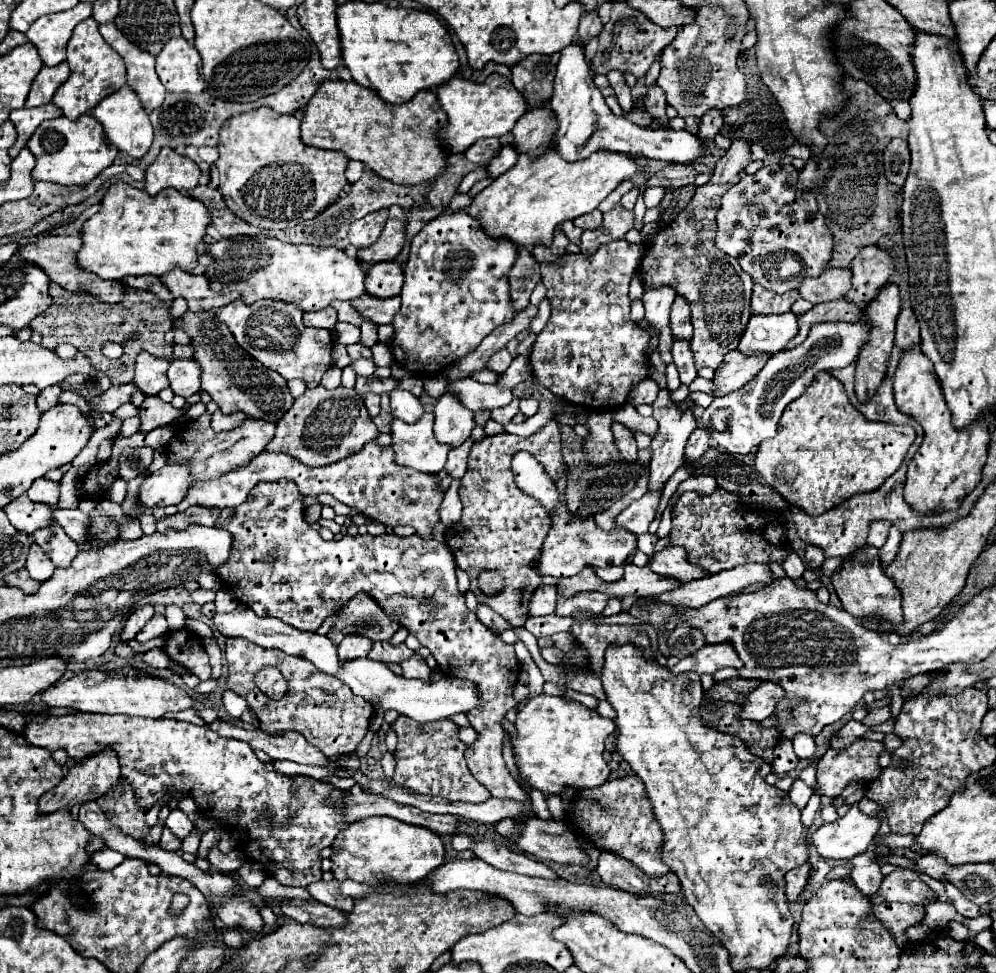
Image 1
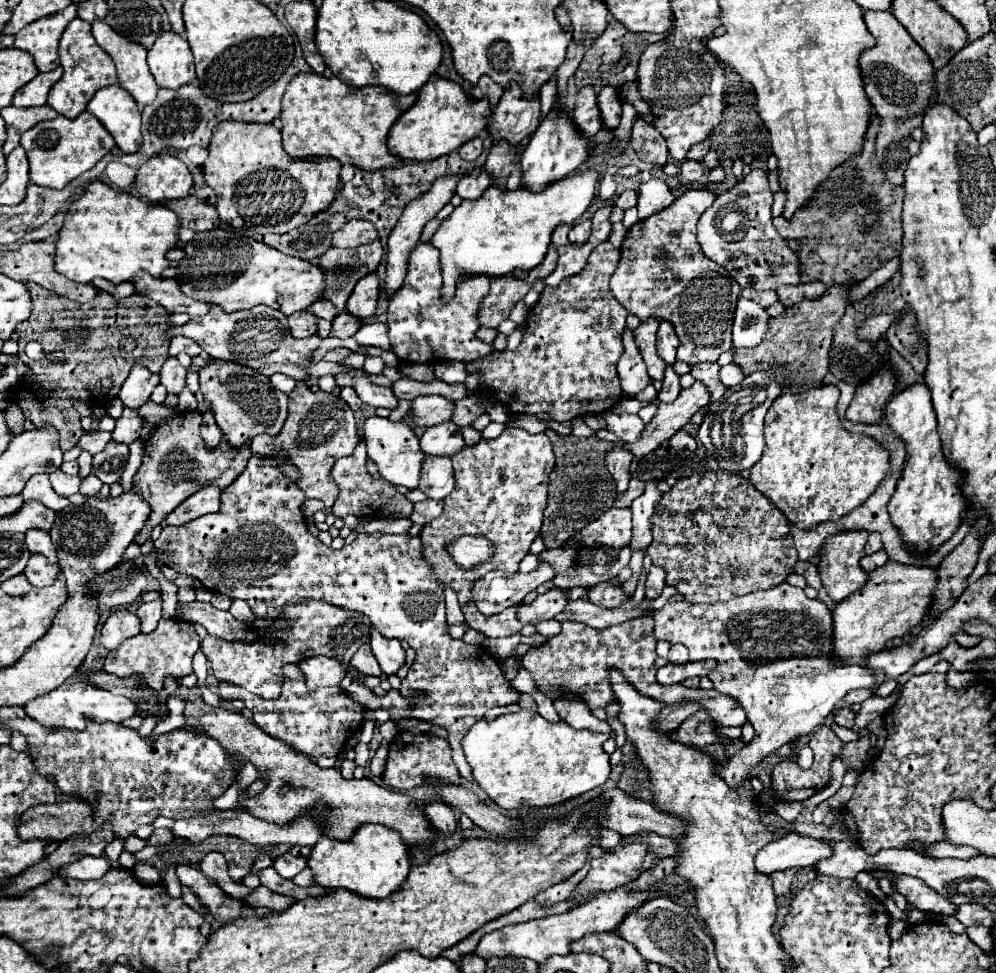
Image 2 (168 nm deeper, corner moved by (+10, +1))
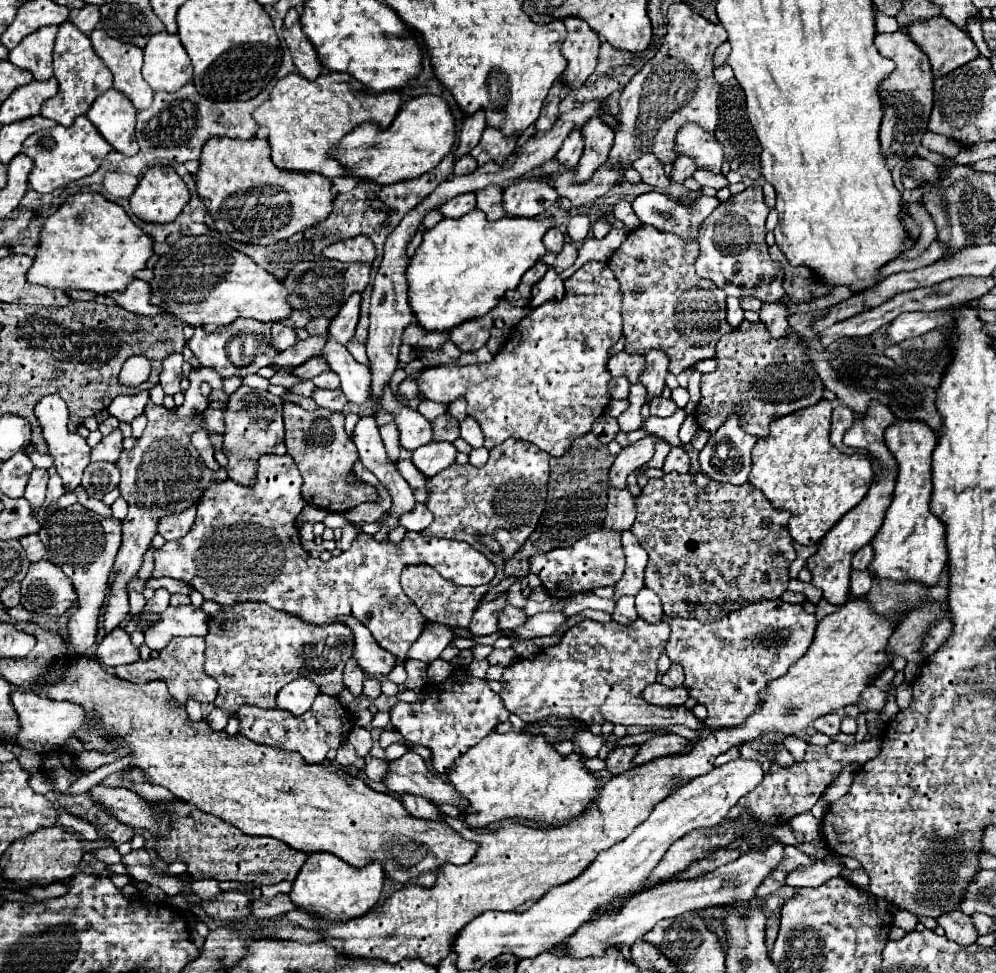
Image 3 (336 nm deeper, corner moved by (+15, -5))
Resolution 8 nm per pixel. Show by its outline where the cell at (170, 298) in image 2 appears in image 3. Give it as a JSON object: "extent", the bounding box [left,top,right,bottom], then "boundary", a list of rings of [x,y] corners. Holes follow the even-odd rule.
{"extent":[111,281,161,315],"boundary":[[[131,281],[125,291],[121,293],[111,293],[115,303],[123,307],[125,311],[131,313],[141,313],[141,315],[157,315],[161,313],[159,307],[149,303],[149,285],[145,281]]]}

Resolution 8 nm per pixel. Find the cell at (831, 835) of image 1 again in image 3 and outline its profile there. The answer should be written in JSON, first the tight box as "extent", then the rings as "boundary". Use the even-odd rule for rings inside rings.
{"extent":[565,845,783,957],"boundary":[[[771,845],[767,851],[759,853],[759,851],[749,851],[749,853],[743,853],[737,861],[733,863],[727,863],[723,867],[717,867],[715,871],[711,873],[705,873],[701,877],[695,877],[695,879],[689,879],[689,881],[673,881],[673,883],[667,883],[667,885],[661,885],[661,887],[653,887],[653,891],[641,891],[637,895],[633,895],[631,899],[627,899],[625,907],[619,911],[619,913],[613,913],[613,915],[599,915],[599,919],[595,921],[589,921],[585,925],[579,927],[579,931],[575,931],[565,947],[571,951],[571,955],[577,955],[577,957],[589,957],[589,955],[603,955],[605,947],[621,947],[623,943],[625,945],[633,945],[635,939],[643,937],[647,931],[651,931],[661,919],[671,919],[671,917],[677,917],[677,915],[683,915],[687,911],[699,911],[699,909],[705,909],[705,907],[725,907],[725,905],[731,905],[735,901],[749,901],[755,897],[755,889],[757,885],[765,879],[765,875],[769,875],[773,871],[773,867],[777,867],[779,863],[783,861],[783,845]]]}

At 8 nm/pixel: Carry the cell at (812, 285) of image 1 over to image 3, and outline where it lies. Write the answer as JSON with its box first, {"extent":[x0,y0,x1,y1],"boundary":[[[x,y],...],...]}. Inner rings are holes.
{"extent":[759,303,789,339],"boundary":[[[763,303],[761,311],[759,311],[761,323],[769,329],[773,339],[781,339],[787,335],[787,331],[789,331],[787,315],[789,315],[789,311],[783,303]]]}

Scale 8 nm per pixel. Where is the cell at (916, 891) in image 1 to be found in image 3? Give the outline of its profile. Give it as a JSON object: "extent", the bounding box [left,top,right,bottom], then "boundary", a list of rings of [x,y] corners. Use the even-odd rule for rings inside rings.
{"extent":[937,911,979,947],"boundary":[[[951,911],[949,915],[941,915],[941,919],[937,919],[937,921],[945,929],[945,935],[949,939],[953,939],[955,943],[959,943],[961,947],[973,945],[979,937],[971,917],[961,911]]]}

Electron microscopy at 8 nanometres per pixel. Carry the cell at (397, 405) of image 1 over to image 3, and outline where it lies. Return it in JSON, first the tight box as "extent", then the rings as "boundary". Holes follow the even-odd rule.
{"extent":[319,339,369,405],"boundary":[[[327,339],[319,357],[323,357],[329,369],[339,375],[341,389],[351,403],[361,405],[369,401],[369,367],[357,363],[345,345]]]}

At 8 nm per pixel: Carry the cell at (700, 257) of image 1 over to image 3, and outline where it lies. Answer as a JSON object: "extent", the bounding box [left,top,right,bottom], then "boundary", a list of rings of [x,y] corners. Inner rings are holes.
{"extent":[607,225,731,375],"boundary":[[[641,225],[639,229],[629,233],[629,237],[607,261],[609,269],[621,283],[625,353],[647,355],[651,349],[661,349],[669,357],[669,373],[673,375],[679,375],[683,369],[689,369],[703,359],[713,359],[717,341],[731,331],[731,325],[725,319],[725,293],[713,287],[713,283],[695,275],[693,263],[697,261],[697,255],[697,241],[677,239],[677,235]]]}

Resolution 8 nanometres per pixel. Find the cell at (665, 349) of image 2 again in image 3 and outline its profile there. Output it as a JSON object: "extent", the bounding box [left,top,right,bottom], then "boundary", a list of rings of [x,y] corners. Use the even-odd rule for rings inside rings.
{"extent":[639,351,669,403],"boundary":[[[649,351],[645,355],[645,361],[647,361],[647,365],[639,377],[639,383],[647,389],[645,403],[649,403],[653,397],[661,397],[661,393],[665,389],[665,375],[667,375],[669,359],[663,351]]]}

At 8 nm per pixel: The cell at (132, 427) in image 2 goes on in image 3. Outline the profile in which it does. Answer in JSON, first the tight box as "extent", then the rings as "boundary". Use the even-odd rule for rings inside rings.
{"extent":[91,429,123,463],"boundary":[[[119,429],[113,431],[111,435],[103,437],[99,441],[99,445],[91,449],[91,461],[111,461],[111,463],[115,463],[119,459],[121,451],[123,451],[121,441],[123,441],[123,435],[121,435]]]}

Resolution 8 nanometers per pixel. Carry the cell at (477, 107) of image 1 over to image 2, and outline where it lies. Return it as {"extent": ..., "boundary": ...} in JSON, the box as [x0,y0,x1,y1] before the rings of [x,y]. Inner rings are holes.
{"extent":[388,79,492,161],"boundary":[[[430,79],[418,95],[416,105],[412,105],[392,127],[388,135],[390,153],[400,159],[418,159],[432,161],[446,153],[458,151],[466,141],[480,135],[480,131],[488,129],[492,121],[492,107],[486,97],[472,99],[464,93],[464,89],[450,79]]]}

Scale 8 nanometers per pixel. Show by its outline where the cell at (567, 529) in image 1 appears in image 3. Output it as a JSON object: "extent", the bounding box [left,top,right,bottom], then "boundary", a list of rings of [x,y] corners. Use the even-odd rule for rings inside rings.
{"extent":[469,593,509,637],"boundary":[[[507,593],[499,595],[495,601],[491,603],[483,603],[477,607],[471,623],[469,623],[469,631],[473,637],[483,637],[483,635],[491,635],[497,633],[497,611],[501,611],[501,607],[509,605],[507,601]]]}

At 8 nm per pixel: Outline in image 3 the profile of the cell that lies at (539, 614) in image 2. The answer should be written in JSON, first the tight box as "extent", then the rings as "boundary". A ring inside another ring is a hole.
{"extent":[499,605,525,629],"boundary":[[[507,605],[503,607],[503,611],[499,613],[499,627],[501,629],[513,629],[513,627],[519,627],[521,623],[525,623],[525,613],[513,605]]]}

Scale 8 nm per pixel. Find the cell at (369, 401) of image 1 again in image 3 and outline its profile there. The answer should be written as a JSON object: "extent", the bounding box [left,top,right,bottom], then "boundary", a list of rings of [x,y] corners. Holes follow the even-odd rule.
{"extent":[311,389,347,411],"boundary":[[[315,389],[311,393],[311,399],[319,405],[319,407],[325,407],[325,409],[333,409],[333,411],[343,411],[345,405],[347,405],[347,399],[343,397],[343,391],[341,389]]]}

